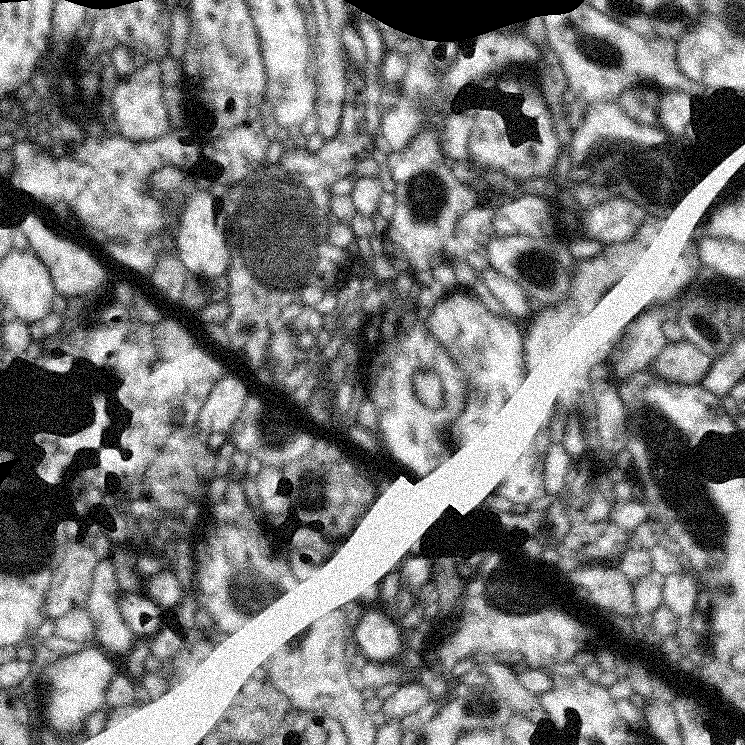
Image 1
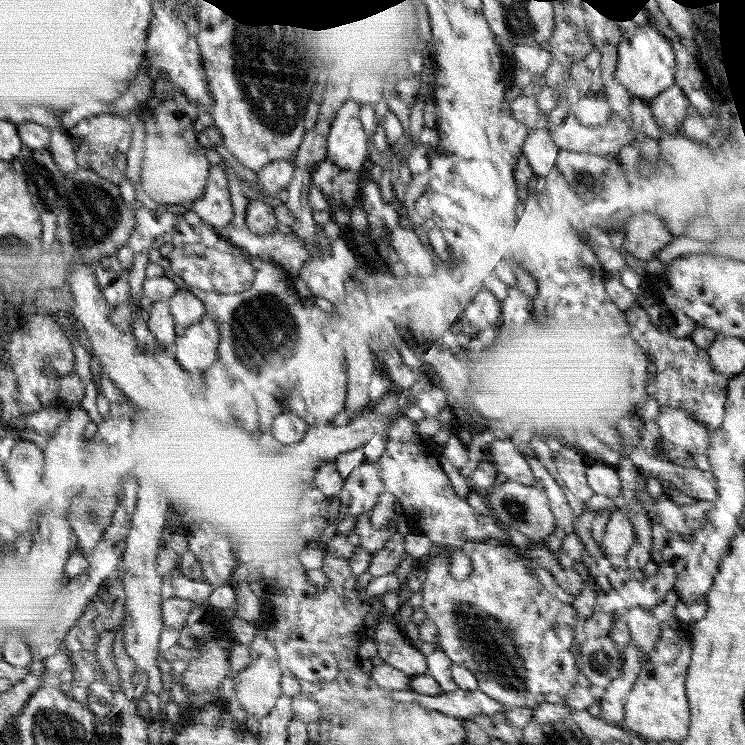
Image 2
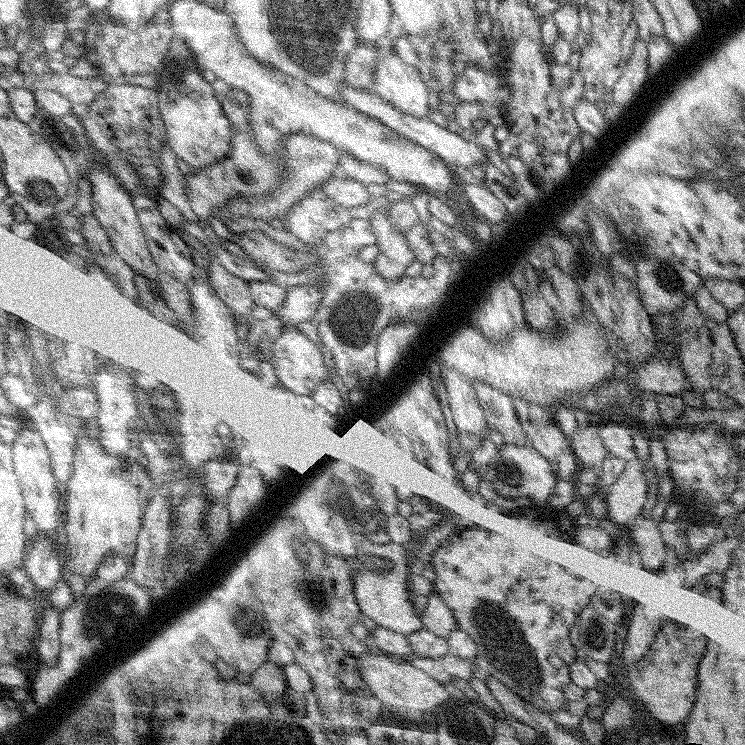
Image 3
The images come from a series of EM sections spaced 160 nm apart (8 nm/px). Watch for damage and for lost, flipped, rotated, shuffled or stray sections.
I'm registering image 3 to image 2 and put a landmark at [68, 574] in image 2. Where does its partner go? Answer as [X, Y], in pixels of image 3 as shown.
[104, 588]

